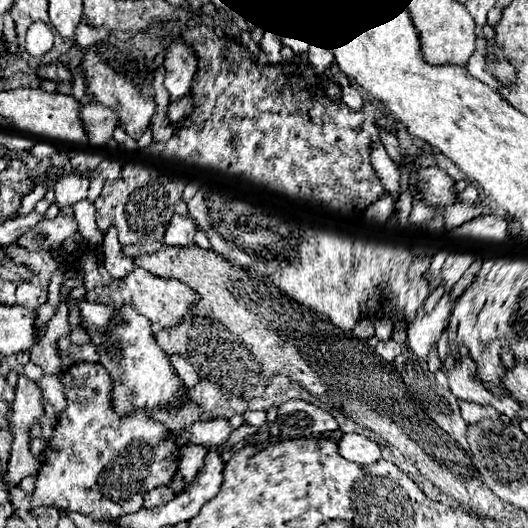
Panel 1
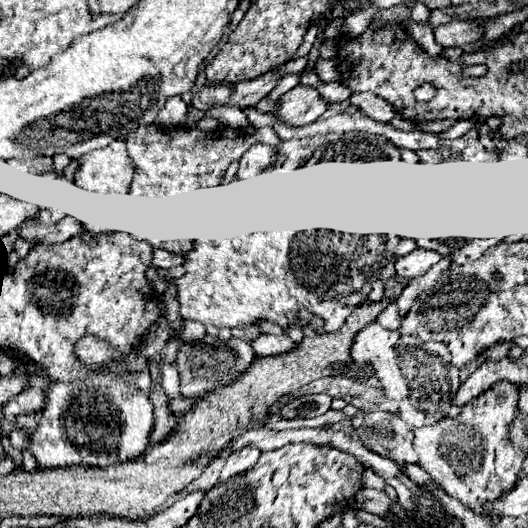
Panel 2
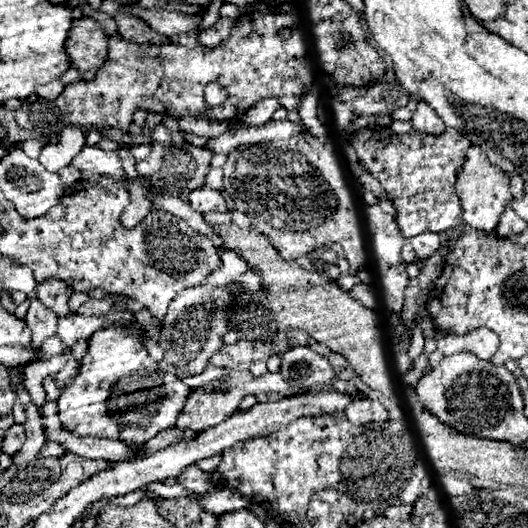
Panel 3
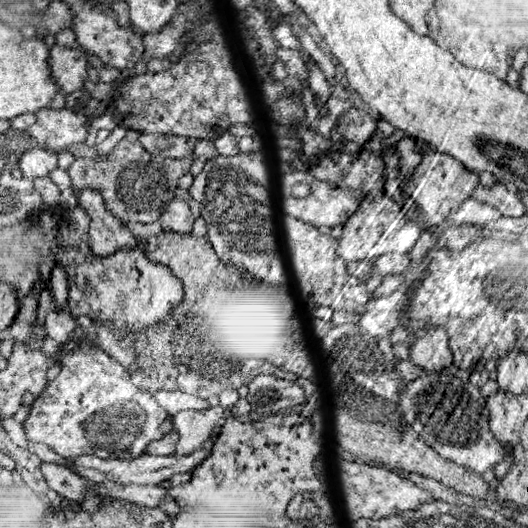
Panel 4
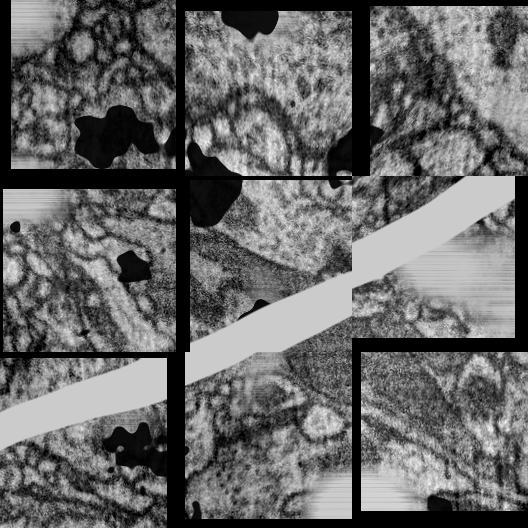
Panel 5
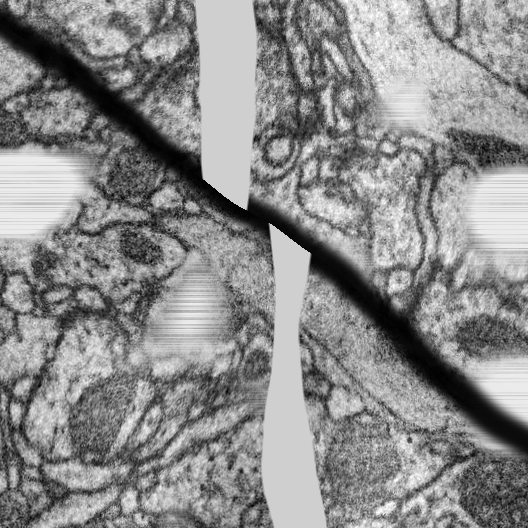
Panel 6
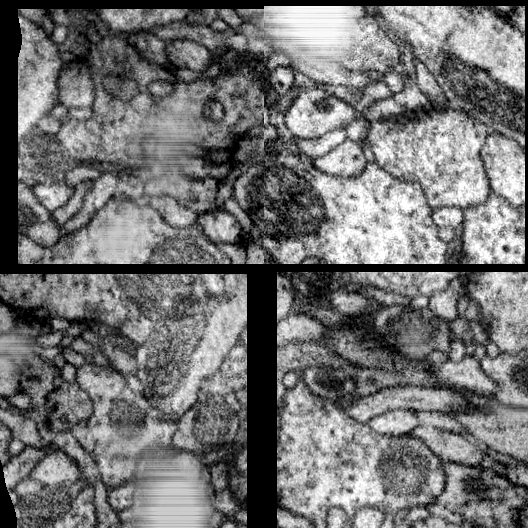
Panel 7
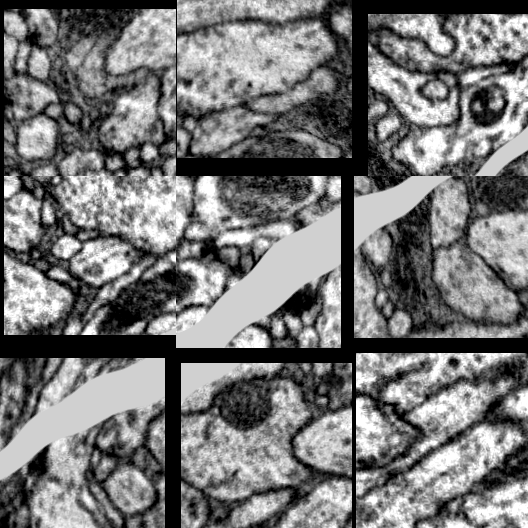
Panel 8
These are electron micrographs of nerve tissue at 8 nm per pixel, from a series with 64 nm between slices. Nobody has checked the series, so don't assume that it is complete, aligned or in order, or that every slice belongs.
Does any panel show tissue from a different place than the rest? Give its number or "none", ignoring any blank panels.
8

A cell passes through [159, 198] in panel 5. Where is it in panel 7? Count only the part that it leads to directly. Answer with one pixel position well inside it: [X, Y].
[220, 226]

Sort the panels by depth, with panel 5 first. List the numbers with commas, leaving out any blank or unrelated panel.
5, 1, 4, 6, 3, 2, 7

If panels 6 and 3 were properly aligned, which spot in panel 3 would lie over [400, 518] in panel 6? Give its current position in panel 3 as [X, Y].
[419, 525]

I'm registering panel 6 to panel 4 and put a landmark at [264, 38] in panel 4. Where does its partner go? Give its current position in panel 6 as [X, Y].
[312, 35]

